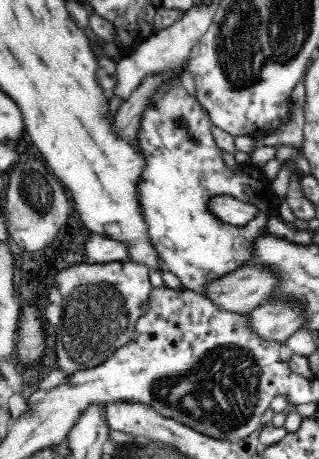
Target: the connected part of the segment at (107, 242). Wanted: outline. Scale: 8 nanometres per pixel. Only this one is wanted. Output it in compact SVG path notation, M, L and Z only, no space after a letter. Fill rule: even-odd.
M92 233L86 242L85 254L90 262L109 263L112 261L130 260L128 245L122 244L120 238L113 239L109 236Z

